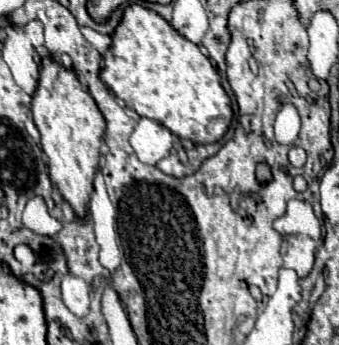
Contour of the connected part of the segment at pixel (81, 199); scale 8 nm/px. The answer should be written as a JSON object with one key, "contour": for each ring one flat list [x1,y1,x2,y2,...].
{"contour":[[43,58,39,86,33,96,33,120,41,134,41,146,47,156,49,178,61,198,69,202,77,218,85,218,89,210,89,196,93,192,95,172,99,168,101,138,105,134,105,120,95,100,83,90,73,70,65,70,51,58]]}

